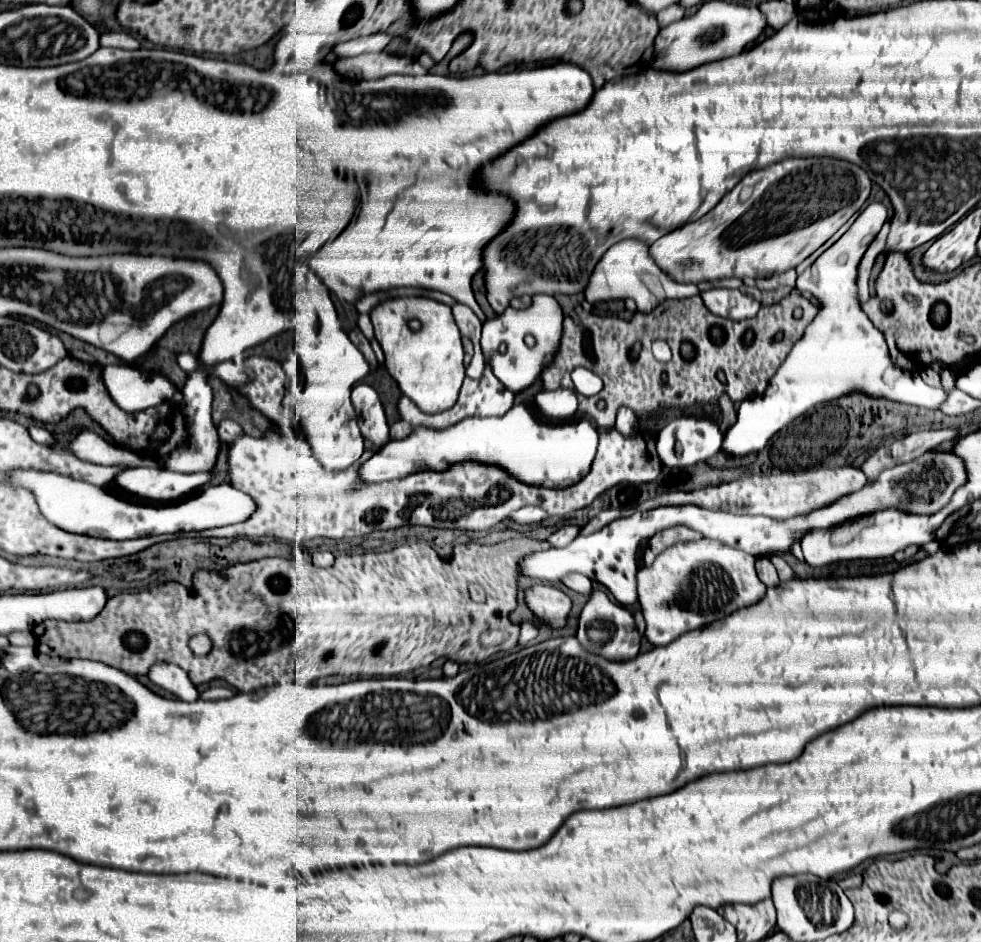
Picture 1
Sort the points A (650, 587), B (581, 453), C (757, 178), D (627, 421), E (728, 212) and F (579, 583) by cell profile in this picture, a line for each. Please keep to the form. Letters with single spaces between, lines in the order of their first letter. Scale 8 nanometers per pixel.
A
B
C E
D
F

